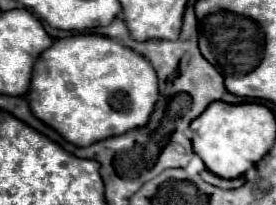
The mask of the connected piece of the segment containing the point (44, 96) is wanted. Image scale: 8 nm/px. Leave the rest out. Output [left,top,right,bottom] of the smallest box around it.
[27,33,157,147]

